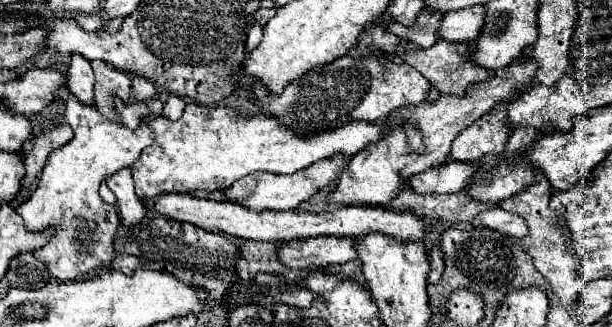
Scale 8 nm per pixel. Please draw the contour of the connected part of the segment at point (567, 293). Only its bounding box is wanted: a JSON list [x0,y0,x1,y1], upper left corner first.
[499,170,585,308]

